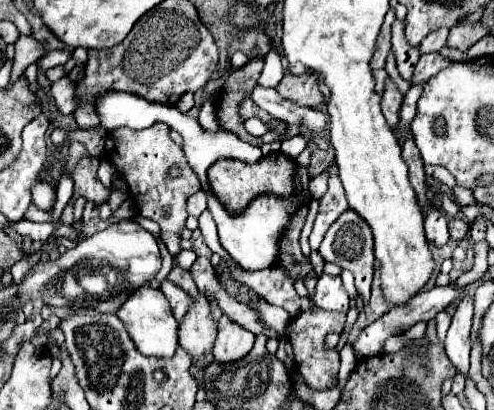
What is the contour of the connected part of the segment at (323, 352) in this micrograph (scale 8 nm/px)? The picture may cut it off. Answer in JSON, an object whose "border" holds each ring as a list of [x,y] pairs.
{"border":[[[316,307],[314,311],[308,313],[300,313],[298,317],[294,317],[288,325],[288,341],[292,343],[294,349],[294,361],[296,361],[296,371],[304,377],[304,383],[310,389],[322,391],[322,389],[330,389],[332,383],[336,381],[338,375],[338,367],[340,367],[340,355],[336,349],[326,349],[326,335],[330,331],[342,331],[344,329],[344,321],[346,321],[346,313],[334,313],[334,311],[324,311],[320,307]]]}

